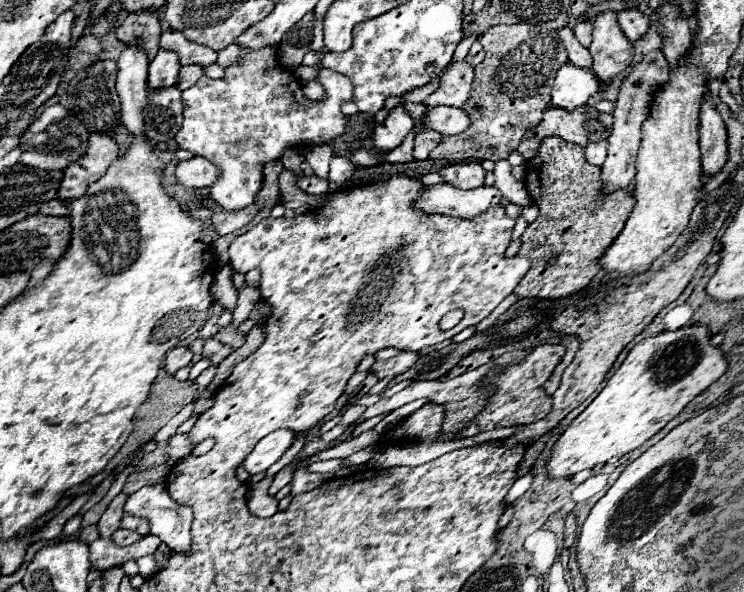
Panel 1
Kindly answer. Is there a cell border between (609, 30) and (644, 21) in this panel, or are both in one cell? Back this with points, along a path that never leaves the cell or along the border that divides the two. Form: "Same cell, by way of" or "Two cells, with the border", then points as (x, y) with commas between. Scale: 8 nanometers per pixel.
Two cells, with the border (617, 13), (617, 21), (620, 25), (620, 28), (622, 29), (622, 32), (624, 32), (624, 34), (633, 43)

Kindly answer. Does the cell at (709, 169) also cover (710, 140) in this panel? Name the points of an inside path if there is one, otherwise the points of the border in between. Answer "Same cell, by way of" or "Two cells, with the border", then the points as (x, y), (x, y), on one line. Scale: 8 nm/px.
Same cell, by way of (718, 149)

